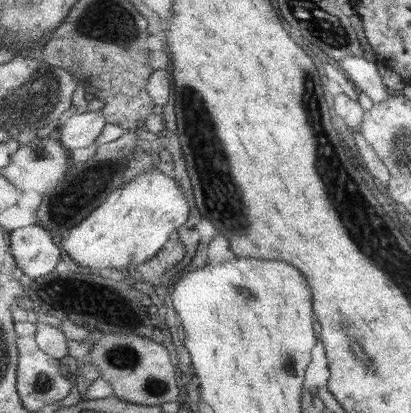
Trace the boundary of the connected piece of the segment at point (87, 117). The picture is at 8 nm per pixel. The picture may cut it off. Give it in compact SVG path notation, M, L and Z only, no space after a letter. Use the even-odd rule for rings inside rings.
M102 111L73 116L63 128L63 144L69 150L87 148L97 142L105 126L107 126L107 118L103 116Z

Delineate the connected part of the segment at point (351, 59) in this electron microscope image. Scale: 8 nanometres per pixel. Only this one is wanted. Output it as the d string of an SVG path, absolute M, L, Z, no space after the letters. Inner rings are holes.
M351 55L340 60L336 66L355 86L367 94L373 104L379 104L391 98L377 70L376 60L369 61L362 56Z

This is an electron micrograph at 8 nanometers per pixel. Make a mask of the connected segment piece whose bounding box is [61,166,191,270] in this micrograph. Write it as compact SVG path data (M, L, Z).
M156 167L114 190L95 212L61 239L62 248L81 266L125 268L155 258L173 232L190 220L191 206L178 182Z

